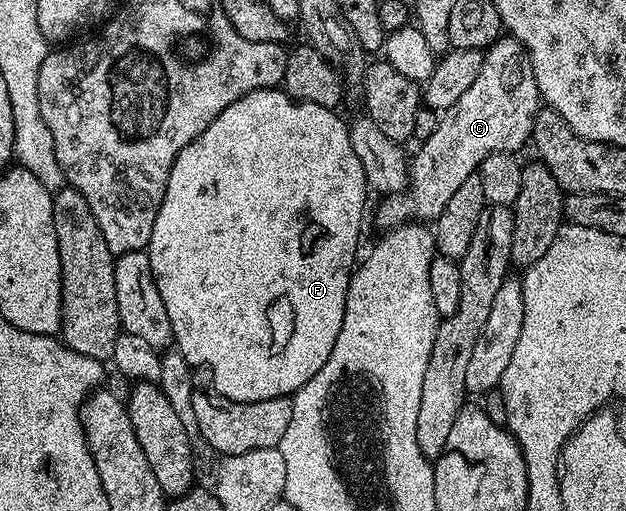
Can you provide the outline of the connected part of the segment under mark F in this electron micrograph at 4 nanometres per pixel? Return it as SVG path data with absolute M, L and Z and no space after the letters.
M275 87L260 93L249 93L242 100L231 103L231 107L227 111L223 111L221 117L215 118L213 125L207 127L207 131L203 135L199 135L195 141L189 144L189 148L181 152L180 157L177 157L173 164L173 174L167 179L165 203L159 207L157 212L157 222L151 231L147 250L151 259L151 271L155 275L155 283L159 287L159 296L163 299L163 307L167 307L167 315L171 319L171 331L176 352L182 353L190 365L208 369L209 376L213 378L213 386L217 388L219 395L232 401L262 401L276 397L289 397L296 393L303 387L303 383L307 383L307 379L311 379L315 375L315 371L319 371L319 367L323 367L325 357L331 355L331 347L335 347L335 339L339 339L339 331L343 327L349 279L353 275L355 262L358 260L357 244L361 241L361 220L365 217L365 193L367 194L363 163L359 163L359 158L355 155L355 147L351 147L351 135L346 118L341 118L339 114L340 112L327 107L317 107L315 103L287 99L286 94Z

